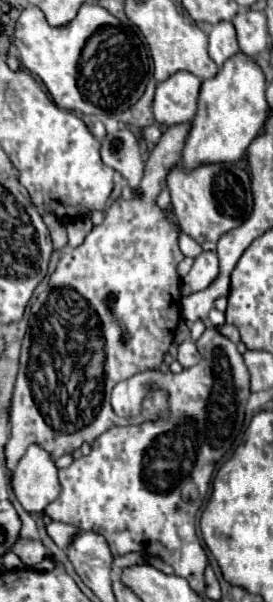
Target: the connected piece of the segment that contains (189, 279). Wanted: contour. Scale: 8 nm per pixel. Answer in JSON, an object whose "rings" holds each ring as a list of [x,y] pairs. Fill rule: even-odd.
{"rings":[[[204,251],[194,259],[190,273],[182,279],[182,295],[202,291],[218,279],[218,255],[216,251]]]}

